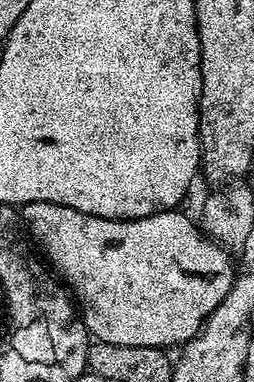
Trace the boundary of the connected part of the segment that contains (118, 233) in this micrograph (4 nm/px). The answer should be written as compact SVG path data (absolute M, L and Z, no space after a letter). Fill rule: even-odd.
M27 203L20 206L19 217L27 233L29 228L30 235L41 244L44 260L69 280L68 288L79 306L79 316L97 341L168 350L169 345L184 345L200 331L205 318L227 299L235 280L230 250L206 237L200 224L181 212L156 213L134 221L112 221L59 203Z

